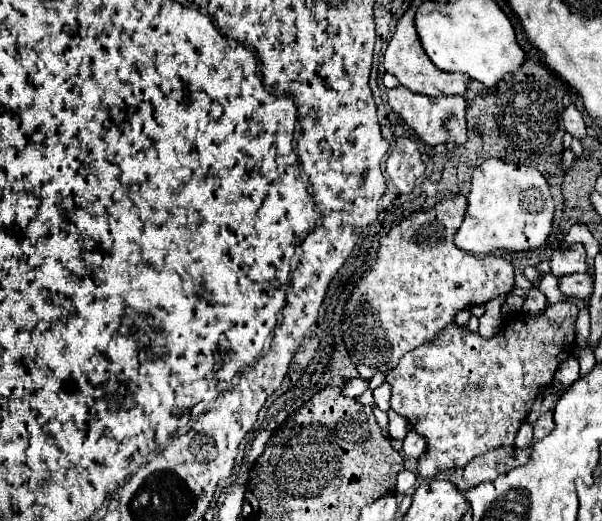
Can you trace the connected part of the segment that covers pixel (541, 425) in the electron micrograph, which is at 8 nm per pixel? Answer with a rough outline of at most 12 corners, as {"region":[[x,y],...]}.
{"region":[[542,413],[534,423],[534,441],[554,429],[552,413]]}

